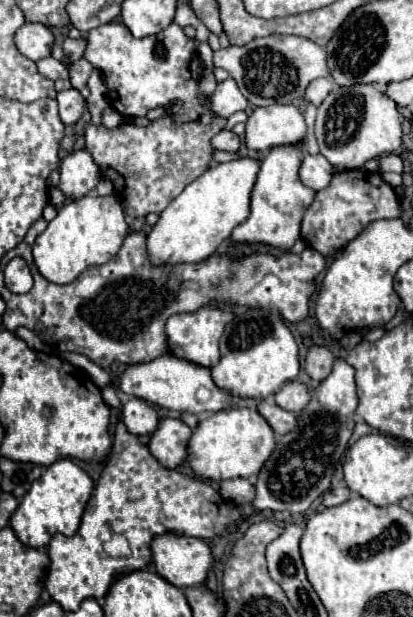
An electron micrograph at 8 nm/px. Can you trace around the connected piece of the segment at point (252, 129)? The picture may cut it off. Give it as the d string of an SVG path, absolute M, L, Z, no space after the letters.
M294 105L256 107L246 121L244 145L250 151L268 151L276 145L292 145L306 135L304 115Z

